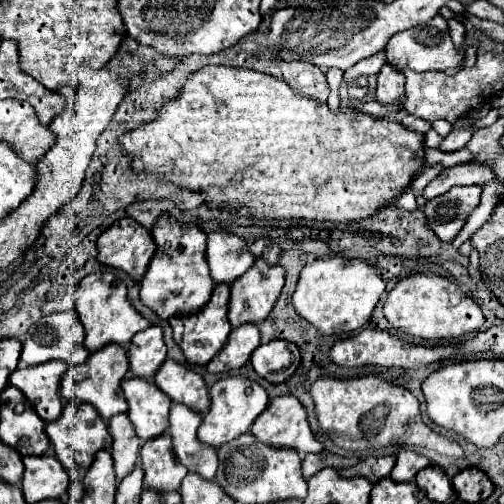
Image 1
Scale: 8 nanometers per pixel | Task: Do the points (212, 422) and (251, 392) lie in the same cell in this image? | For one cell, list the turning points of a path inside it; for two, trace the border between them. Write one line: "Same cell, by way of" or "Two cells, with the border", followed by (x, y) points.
Same cell, by way of (242, 420)

